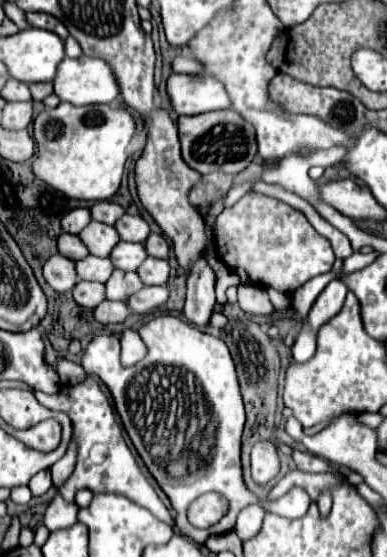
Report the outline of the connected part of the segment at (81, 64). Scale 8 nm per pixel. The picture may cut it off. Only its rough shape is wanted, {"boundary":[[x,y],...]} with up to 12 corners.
{"boundary":[[81,55],[57,67],[55,93],[73,105],[119,99],[109,63]]}

